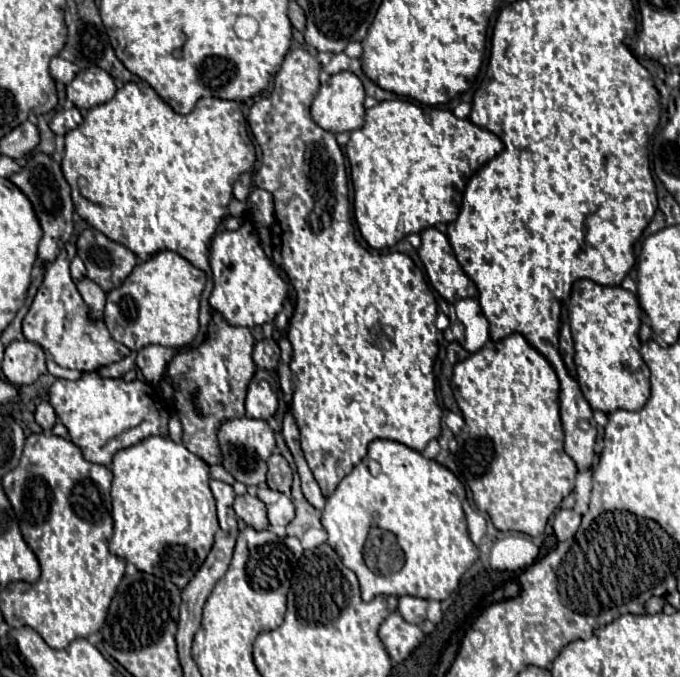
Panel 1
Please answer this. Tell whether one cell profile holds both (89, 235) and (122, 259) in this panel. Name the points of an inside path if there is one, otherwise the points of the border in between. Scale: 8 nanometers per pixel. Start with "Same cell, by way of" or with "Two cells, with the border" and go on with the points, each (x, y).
Same cell, by way of (104, 257)

